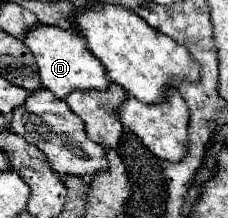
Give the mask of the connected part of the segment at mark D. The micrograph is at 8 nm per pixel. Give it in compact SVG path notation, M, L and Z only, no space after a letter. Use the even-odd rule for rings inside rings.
M34 25L24 33L22 41L36 59L42 87L52 91L58 99L64 99L72 89L106 89L110 85L102 63L86 49L84 39L76 31Z

